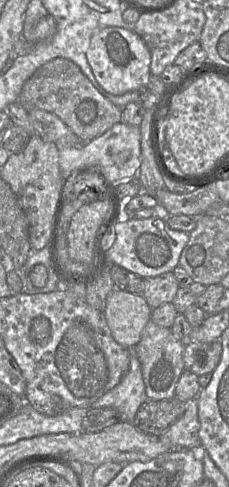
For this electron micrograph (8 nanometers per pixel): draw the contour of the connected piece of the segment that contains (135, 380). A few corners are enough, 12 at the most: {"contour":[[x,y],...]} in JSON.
{"contour":[[132,349],[127,373],[91,408],[112,408],[133,423],[147,399],[141,364]]}

